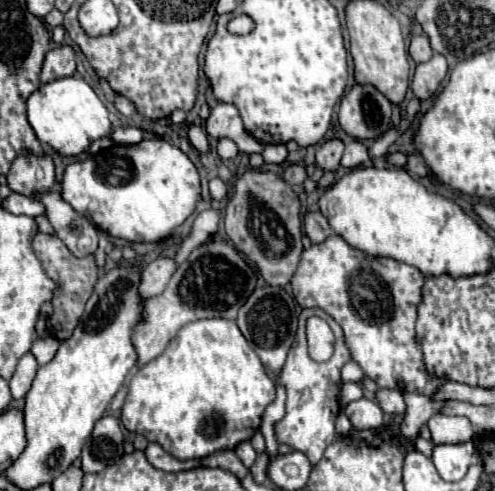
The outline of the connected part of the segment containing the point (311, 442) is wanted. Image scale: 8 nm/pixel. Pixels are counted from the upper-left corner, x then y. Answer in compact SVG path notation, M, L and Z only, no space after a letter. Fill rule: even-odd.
M304 309L300 313L296 339L298 339L298 347L290 349L288 359L286 359L284 367L282 367L282 375L280 375L280 381L286 387L288 399L286 399L286 415L284 415L284 419L276 427L276 439L278 439L278 443L286 443L292 449L302 451L310 459L312 467L316 467L316 463L324 455L324 449L336 439L336 427L334 427L334 423L336 423L336 417L338 417L338 411L340 411L340 405L338 405L338 393L340 393L340 385L342 385L340 369L352 357L350 357L350 351L346 347L342 327L330 315L326 315L322 309ZM312 315L322 317L324 321L328 321L328 325L332 327L332 331L336 335L334 355L326 363L316 363L316 361L312 361L308 357L306 329L304 329L304 325L306 325L306 319L312 317Z

